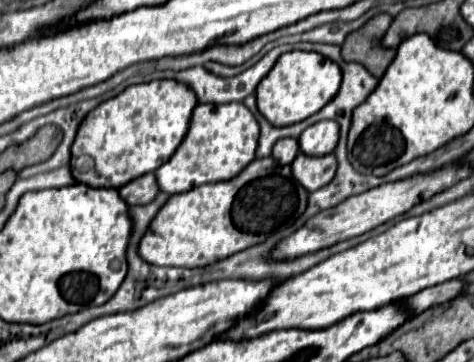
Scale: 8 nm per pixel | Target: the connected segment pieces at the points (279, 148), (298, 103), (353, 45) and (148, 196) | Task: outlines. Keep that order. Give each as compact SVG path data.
M284 137L284 139L278 139L274 149L272 149L272 155L276 159L276 163L280 165L290 165L292 159L298 155L298 141L292 139L292 137Z
M288 51L280 55L272 71L258 83L256 105L270 125L274 127L292 125L320 111L324 103L328 103L338 93L340 81L342 81L342 71L334 61L322 57L320 53Z
M378 13L358 31L352 31L342 43L344 61L354 61L364 65L376 79L380 79L394 59L394 49L386 49L380 45L384 31L390 27L392 15Z
M148 173L140 179L132 179L132 183L126 183L124 187L120 187L118 193L128 205L146 205L158 193L156 177L154 177L154 173Z

